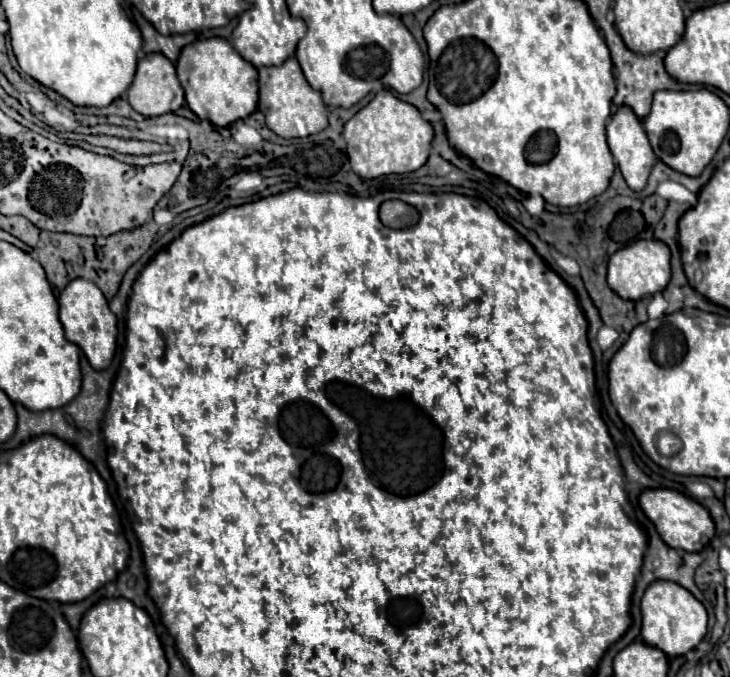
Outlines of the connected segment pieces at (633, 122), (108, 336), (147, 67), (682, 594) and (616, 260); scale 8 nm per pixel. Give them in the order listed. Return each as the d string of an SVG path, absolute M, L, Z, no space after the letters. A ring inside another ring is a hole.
M619 106L617 112L611 116L609 124L607 124L607 144L611 148L611 154L615 156L615 162L623 174L623 178L627 180L631 190L643 190L649 178L649 172L655 164L655 154L653 148L649 144L649 138L645 134L645 128L641 124L641 120L633 114L633 110L629 106Z
M71 280L67 288L59 296L59 318L65 328L65 338L77 344L87 356L89 364L95 370L105 370L111 364L115 354L115 338L117 338L117 320L109 310L109 302L103 292L89 280Z
M159 52L145 54L137 64L135 80L131 82L131 86L127 90L127 100L143 116L161 116L165 112L173 112L173 110L181 108L185 104L185 98L183 98L183 88L177 80L173 62L167 60Z
M655 580L653 584L649 584L641 600L641 616L643 616L643 626L641 626L643 642L661 648L667 656L681 656L693 650L707 634L709 616L705 606L687 588L681 588L677 582Z
M637 240L625 248L619 248L609 258L607 284L615 294L619 294L621 298L627 298L627 300L639 300L643 296L663 292L669 282L669 276L671 276L669 258L671 258L671 254L669 254L667 244L661 244L659 240Z

